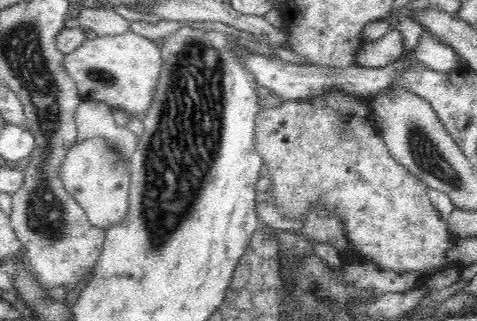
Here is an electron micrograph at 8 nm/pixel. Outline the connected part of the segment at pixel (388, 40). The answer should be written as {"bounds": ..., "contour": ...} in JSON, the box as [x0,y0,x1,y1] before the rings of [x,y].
{"bounds":[355,26,403,68],"contour":[[[397,26],[377,42],[364,41],[355,54],[355,65],[371,68],[385,66],[401,57],[403,46],[403,33]]]}

